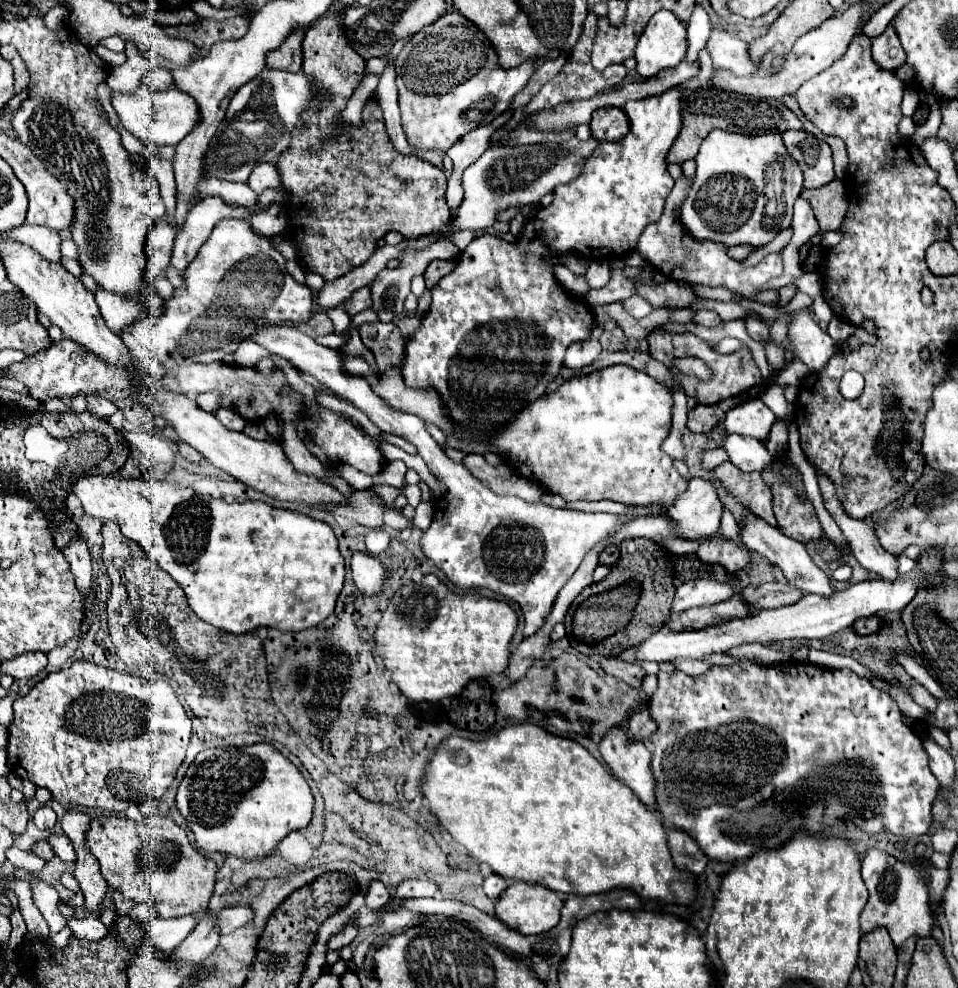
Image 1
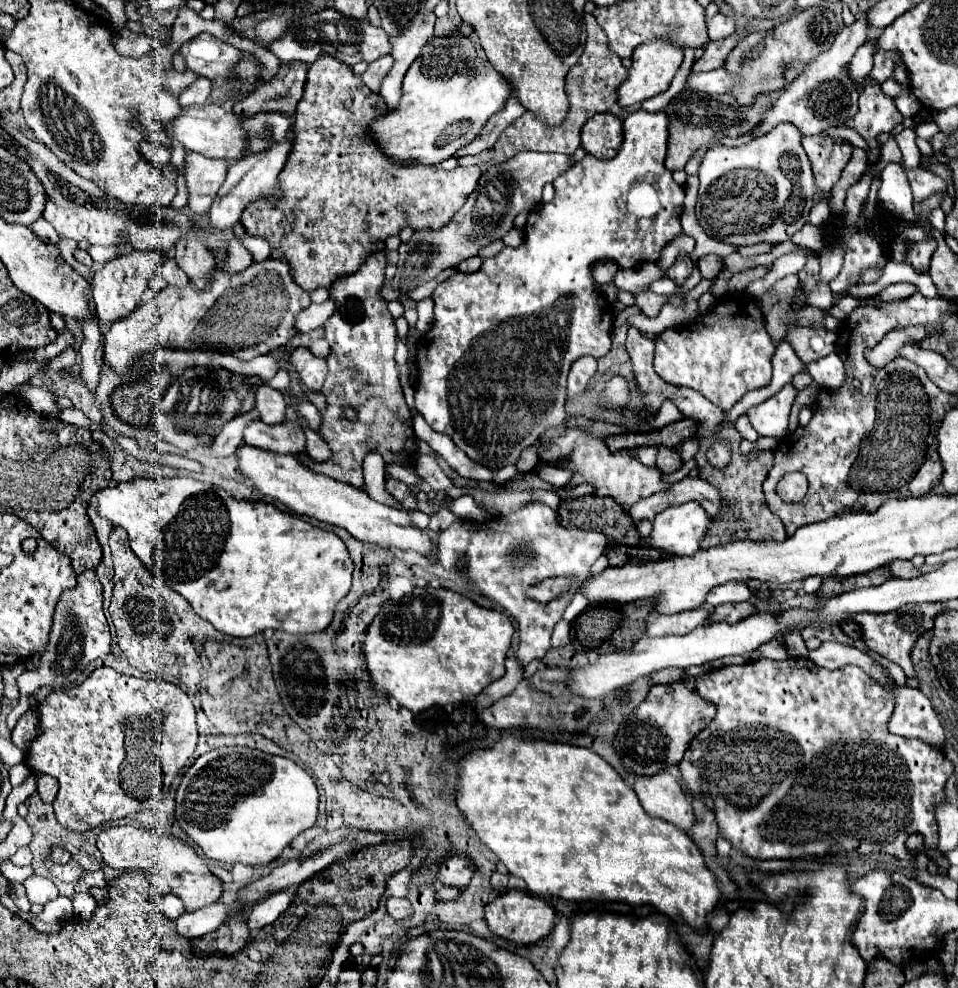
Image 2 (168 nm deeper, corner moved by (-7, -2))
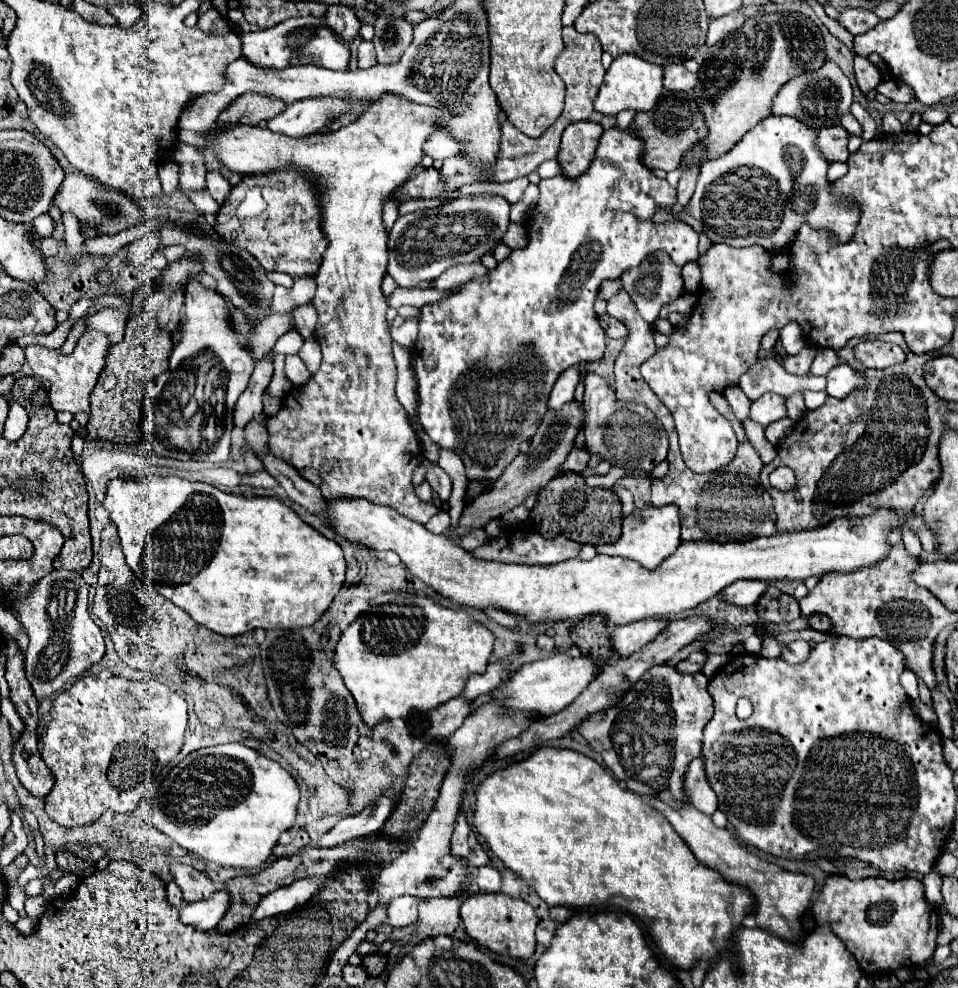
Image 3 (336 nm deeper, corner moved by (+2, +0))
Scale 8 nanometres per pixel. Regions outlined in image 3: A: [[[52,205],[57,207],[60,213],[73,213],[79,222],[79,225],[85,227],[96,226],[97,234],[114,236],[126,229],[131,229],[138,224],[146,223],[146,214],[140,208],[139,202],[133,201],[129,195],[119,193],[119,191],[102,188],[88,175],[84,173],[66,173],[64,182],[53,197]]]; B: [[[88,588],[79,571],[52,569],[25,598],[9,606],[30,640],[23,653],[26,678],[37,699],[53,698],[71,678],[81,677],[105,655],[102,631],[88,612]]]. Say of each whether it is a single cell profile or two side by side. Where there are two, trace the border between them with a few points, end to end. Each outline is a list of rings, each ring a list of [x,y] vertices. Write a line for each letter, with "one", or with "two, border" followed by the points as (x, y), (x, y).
A: one
B: one

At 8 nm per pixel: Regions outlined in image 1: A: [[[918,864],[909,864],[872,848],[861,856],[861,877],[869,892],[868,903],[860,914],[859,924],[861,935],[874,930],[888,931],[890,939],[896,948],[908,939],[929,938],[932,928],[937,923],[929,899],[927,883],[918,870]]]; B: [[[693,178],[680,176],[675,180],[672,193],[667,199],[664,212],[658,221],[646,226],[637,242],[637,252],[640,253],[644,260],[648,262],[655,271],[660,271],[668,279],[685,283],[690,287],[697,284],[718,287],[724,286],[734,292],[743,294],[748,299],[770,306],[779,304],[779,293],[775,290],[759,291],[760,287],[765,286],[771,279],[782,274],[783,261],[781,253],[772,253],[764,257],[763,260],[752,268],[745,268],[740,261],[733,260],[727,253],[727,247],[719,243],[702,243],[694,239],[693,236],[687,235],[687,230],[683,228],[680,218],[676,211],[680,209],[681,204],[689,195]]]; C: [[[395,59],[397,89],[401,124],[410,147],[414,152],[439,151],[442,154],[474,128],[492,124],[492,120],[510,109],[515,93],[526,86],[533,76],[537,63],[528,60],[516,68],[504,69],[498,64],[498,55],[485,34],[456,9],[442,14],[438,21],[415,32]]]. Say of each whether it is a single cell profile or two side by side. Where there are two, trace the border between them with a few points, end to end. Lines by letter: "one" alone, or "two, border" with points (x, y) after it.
A: one
B: one
C: one

